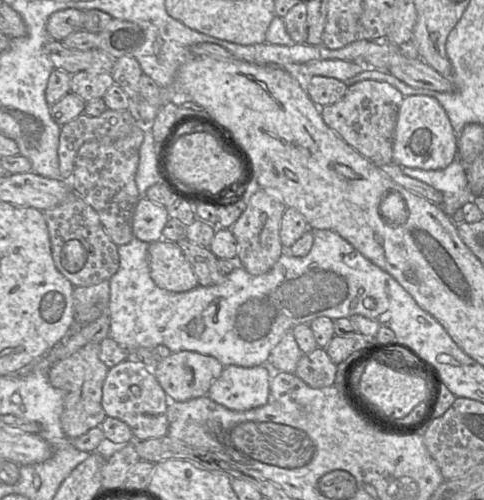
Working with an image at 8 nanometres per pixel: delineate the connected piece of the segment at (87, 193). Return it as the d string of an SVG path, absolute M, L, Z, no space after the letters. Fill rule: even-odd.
M138 121L127 137L110 144L100 141L85 142L78 150L73 174L68 181L70 189L98 213L105 232L117 246L129 243L134 237L132 217L141 198L135 175L145 127L149 126L144 126Z

